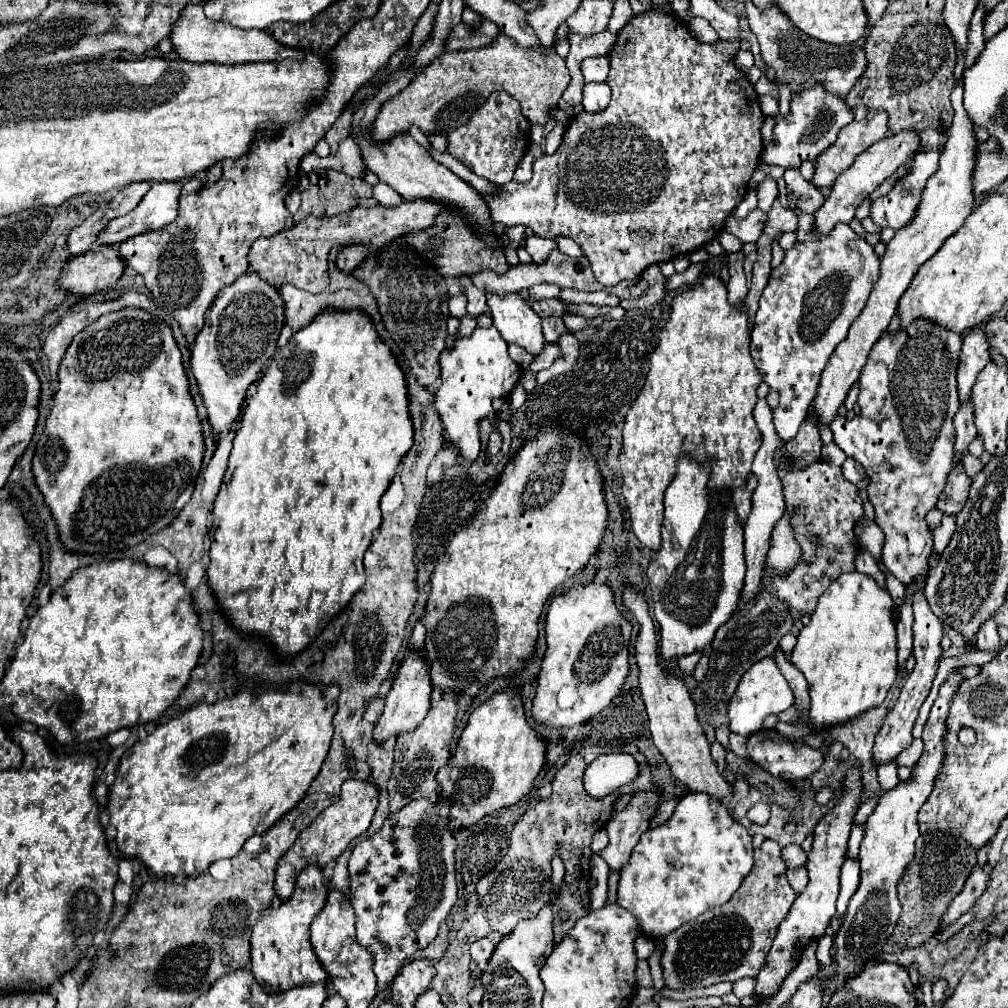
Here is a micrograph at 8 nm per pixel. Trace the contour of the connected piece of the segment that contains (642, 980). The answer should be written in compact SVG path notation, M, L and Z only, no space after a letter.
M639 960L637 962L637 970L635 970L635 978L637 978L637 984L639 986L653 986L653 980L651 980L651 974L649 974L649 964L647 960Z

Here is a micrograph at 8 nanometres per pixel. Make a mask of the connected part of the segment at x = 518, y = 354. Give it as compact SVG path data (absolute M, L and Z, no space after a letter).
M508 344L508 352L511 358L519 365L528 367L529 364L535 359L534 356L527 351L525 351L522 347L516 344Z

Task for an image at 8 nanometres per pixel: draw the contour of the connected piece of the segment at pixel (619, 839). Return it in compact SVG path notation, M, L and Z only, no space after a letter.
M637 790L625 810L615 812L607 822L609 846L601 852L609 868L621 870L631 856L639 836L649 828L649 812L661 804L661 794L651 790Z

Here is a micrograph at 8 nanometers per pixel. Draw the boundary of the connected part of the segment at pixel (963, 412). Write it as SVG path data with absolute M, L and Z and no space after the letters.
M967 400L959 406L955 414L955 430L957 430L957 442L955 442L955 462L961 462L963 452L971 444L971 440L977 436L977 428L973 424L973 402Z

